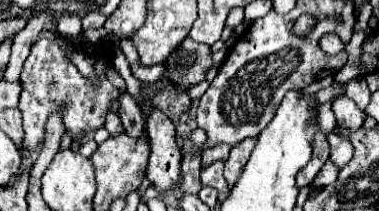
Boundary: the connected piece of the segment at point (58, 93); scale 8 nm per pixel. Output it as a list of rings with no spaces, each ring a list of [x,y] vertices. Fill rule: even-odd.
[[[43,37],[31,47],[31,55],[25,61],[25,67],[23,67],[23,73],[19,79],[23,85],[23,93],[19,99],[19,111],[23,115],[23,129],[25,129],[23,147],[25,149],[35,149],[37,143],[43,141],[43,125],[53,111],[63,113],[65,129],[73,131],[73,137],[79,135],[81,131],[91,133],[91,131],[101,129],[105,123],[107,109],[111,107],[111,101],[119,95],[119,91],[105,77],[103,61],[97,59],[97,53],[93,49],[89,49],[89,45],[83,45],[79,49],[83,49],[95,61],[95,69],[99,75],[99,81],[95,85],[91,85],[91,81],[83,79],[83,75],[75,69],[75,65],[71,65],[67,61],[67,57],[65,57],[67,45],[71,45],[71,43],[65,41],[63,37]]]

